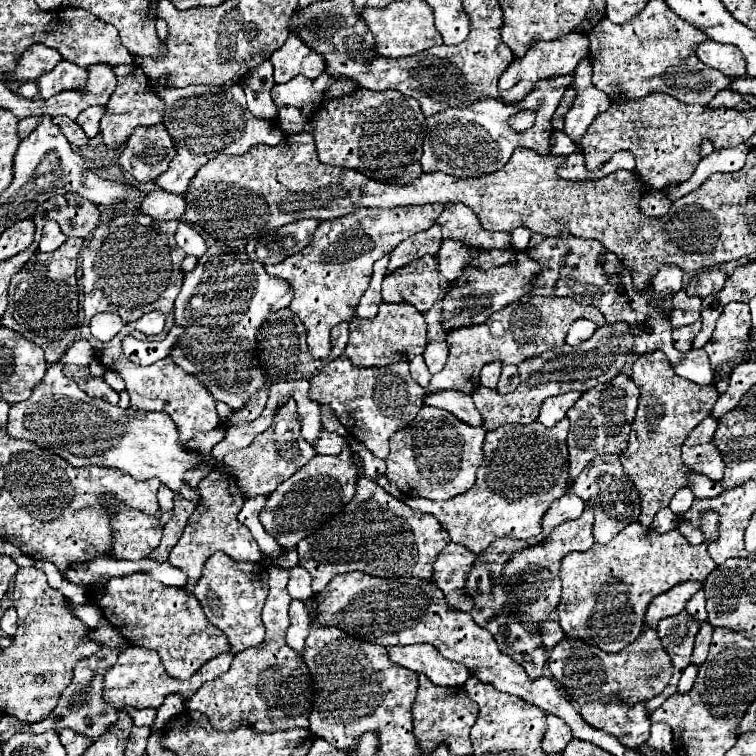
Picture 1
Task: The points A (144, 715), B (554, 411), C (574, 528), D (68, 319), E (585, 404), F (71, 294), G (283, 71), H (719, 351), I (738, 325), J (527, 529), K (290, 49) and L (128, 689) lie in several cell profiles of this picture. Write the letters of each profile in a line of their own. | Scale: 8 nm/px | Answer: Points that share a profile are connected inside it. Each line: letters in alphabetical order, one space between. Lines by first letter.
A
B
C
D F
E
G K
H I
J
L

